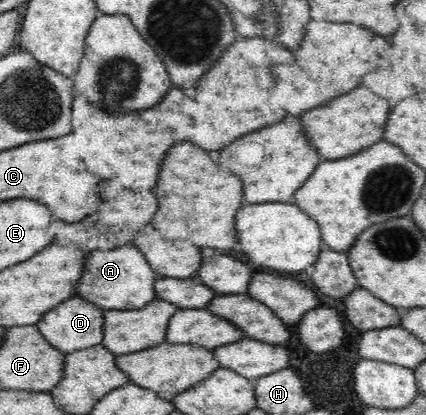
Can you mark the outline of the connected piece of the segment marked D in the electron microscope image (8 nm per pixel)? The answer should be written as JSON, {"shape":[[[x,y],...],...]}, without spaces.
{"shape":[[[72,296],[56,307],[49,309],[35,324],[41,336],[50,345],[67,354],[102,343],[105,328],[104,312],[105,310],[101,307],[81,297]]]}

